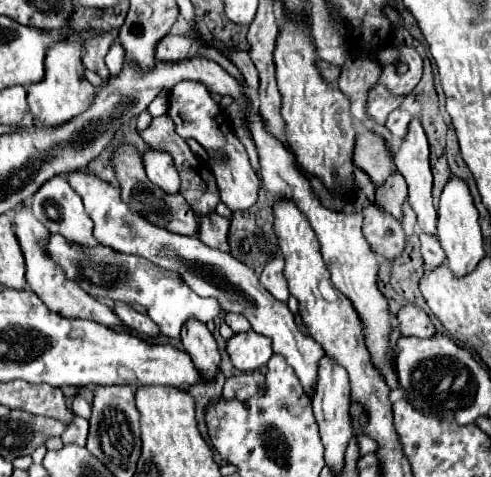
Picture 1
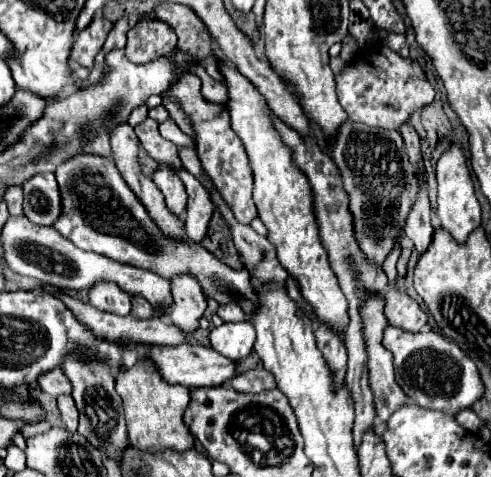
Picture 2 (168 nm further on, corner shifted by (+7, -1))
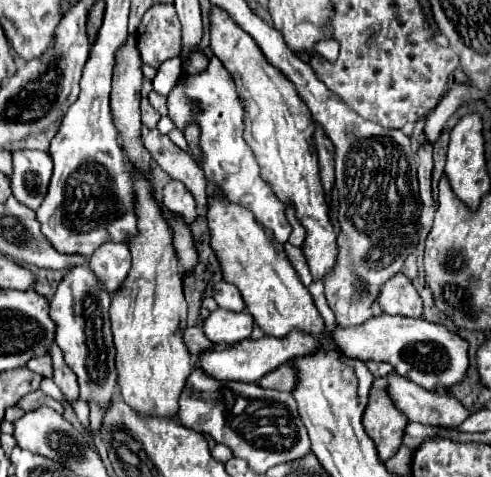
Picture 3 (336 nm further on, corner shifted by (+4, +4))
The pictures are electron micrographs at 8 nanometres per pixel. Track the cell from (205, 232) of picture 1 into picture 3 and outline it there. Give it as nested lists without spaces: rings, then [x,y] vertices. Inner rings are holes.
[[[143,127],[143,143],[151,157],[177,181],[185,183],[185,187],[193,193],[197,207],[207,209],[207,179],[203,169],[191,159],[189,153],[181,151],[167,135],[161,135],[157,129],[147,131]]]

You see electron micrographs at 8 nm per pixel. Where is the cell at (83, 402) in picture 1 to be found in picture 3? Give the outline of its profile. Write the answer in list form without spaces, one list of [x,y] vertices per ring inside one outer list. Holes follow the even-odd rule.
[[[43,355],[39,359],[31,359],[31,363],[27,363],[27,367],[41,377],[47,377],[47,379],[53,377],[53,363],[51,363],[49,355]]]

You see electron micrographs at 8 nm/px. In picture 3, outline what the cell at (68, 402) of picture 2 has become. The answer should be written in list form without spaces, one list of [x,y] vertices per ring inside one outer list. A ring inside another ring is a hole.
[[[55,345],[55,347],[51,347],[49,355],[53,357],[53,369],[55,369],[53,381],[55,381],[55,385],[61,389],[61,393],[65,395],[65,399],[69,403],[77,401],[79,399],[79,385],[77,385],[77,379],[75,379],[75,373],[63,363],[63,353]]]

